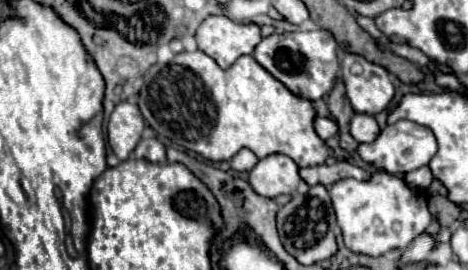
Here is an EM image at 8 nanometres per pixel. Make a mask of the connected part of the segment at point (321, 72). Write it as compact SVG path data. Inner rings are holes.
M323 29L269 35L255 47L253 57L275 79L279 79L293 95L309 101L323 99L337 83L337 73L339 73L337 41L329 31L323 31Z

